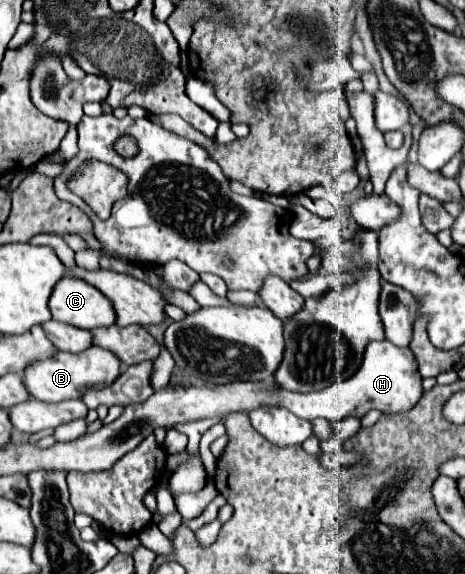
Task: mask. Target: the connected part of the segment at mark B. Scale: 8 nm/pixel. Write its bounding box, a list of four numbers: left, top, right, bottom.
[23,347,121,403]

